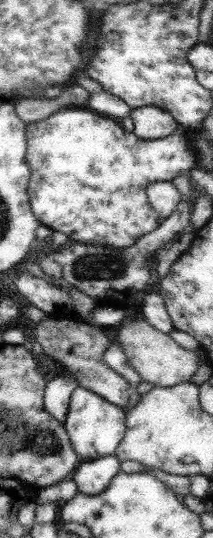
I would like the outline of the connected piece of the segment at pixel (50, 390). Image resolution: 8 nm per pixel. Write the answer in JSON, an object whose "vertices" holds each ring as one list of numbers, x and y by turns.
{"vertices":[[65,371,60,375,54,376,45,384,43,392,44,410,60,424,64,422,70,395,76,387,78,387,78,382]]}

